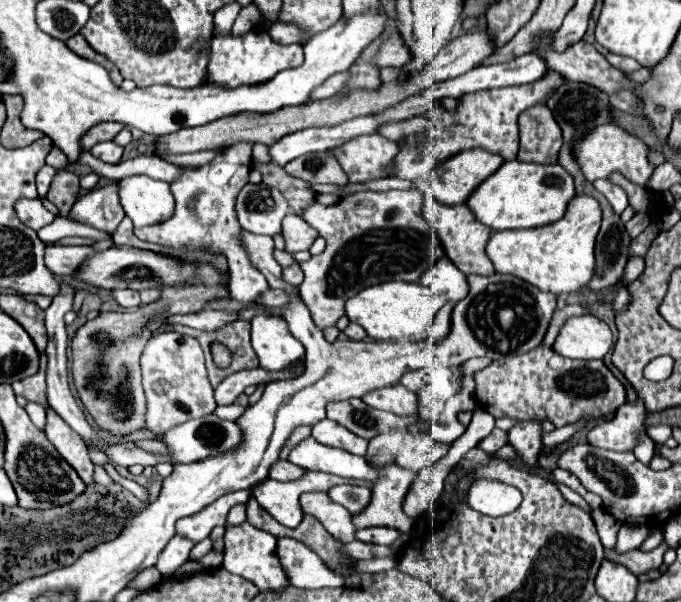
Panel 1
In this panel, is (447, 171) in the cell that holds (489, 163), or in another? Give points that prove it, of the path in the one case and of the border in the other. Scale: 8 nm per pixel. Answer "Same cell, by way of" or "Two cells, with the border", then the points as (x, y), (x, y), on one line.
Same cell, by way of (483, 169), (458, 159)

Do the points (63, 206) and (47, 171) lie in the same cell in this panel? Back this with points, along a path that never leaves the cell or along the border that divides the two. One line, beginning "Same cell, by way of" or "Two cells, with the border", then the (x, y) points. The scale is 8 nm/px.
Two cells, with the border (46, 197), (46, 194), (50, 189), (52, 180), (55, 178), (57, 171)

